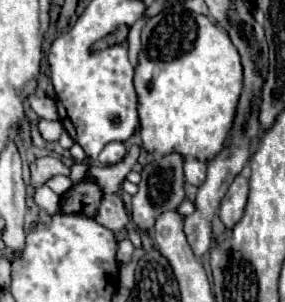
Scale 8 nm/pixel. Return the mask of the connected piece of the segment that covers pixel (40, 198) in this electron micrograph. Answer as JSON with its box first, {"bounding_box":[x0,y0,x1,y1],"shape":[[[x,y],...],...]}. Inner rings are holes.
{"bounding_box":[35,185,59,214],"shape":[[[47,185],[40,187],[35,192],[35,200],[41,208],[45,208],[49,214],[59,210],[59,196],[55,194]]]}

